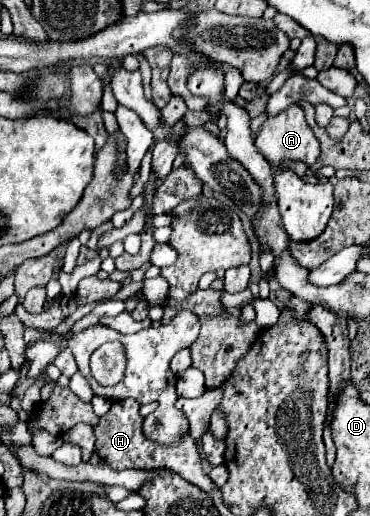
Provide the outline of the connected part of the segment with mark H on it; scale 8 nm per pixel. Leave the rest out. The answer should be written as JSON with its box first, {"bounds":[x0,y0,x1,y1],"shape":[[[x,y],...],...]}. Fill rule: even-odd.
{"bounds":[94,399,214,493],"shape":[[[122,399],[122,401],[112,403],[110,411],[106,415],[102,415],[100,423],[94,427],[94,433],[96,433],[96,453],[100,455],[100,459],[104,463],[108,463],[112,469],[172,469],[180,477],[184,477],[186,481],[190,481],[196,487],[200,487],[202,491],[210,493],[212,487],[214,487],[214,483],[204,473],[204,469],[200,465],[198,445],[190,437],[190,433],[186,433],[178,443],[160,445],[160,443],[150,441],[142,433],[142,421],[144,419],[140,415],[140,403],[136,403],[134,399]]]}

